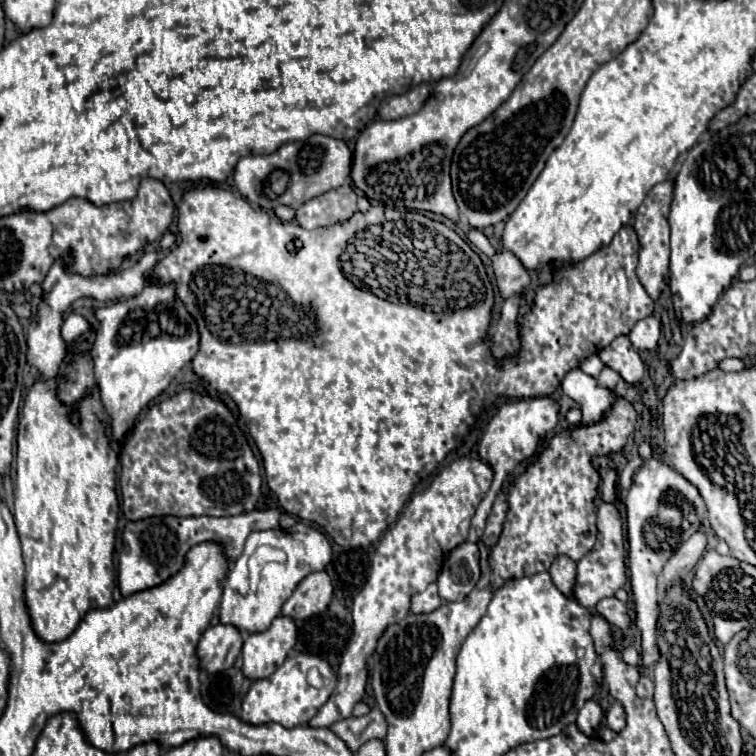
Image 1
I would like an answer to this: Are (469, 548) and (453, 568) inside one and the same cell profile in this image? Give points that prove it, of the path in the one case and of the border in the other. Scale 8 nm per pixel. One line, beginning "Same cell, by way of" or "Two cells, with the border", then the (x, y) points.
Same cell, by way of (456, 556)

